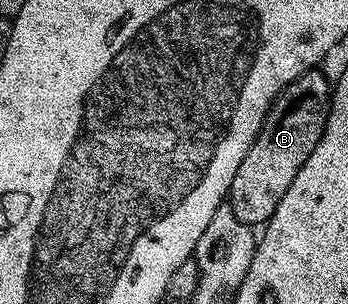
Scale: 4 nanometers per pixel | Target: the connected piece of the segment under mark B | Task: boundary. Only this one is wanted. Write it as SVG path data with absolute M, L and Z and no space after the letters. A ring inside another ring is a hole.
M316 67L298 75L298 79L279 93L269 107L250 151L246 151L246 159L242 159L226 198L232 213L238 215L242 223L260 227L274 215L278 203L282 203L282 195L286 195L290 183L294 183L294 175L298 175L302 163L310 159L310 151L318 147L331 106L330 82Z

